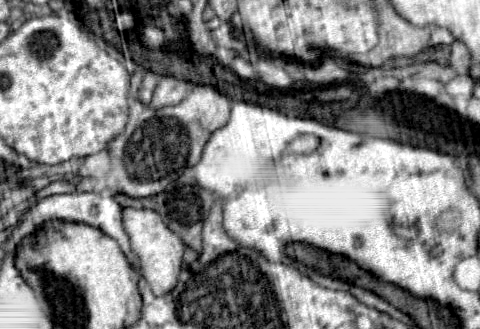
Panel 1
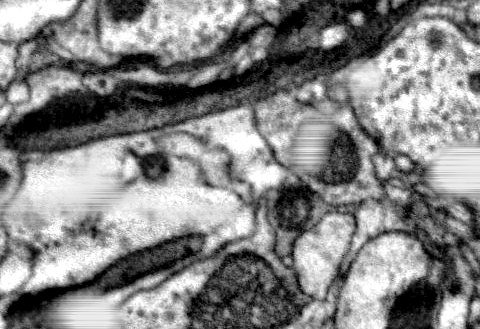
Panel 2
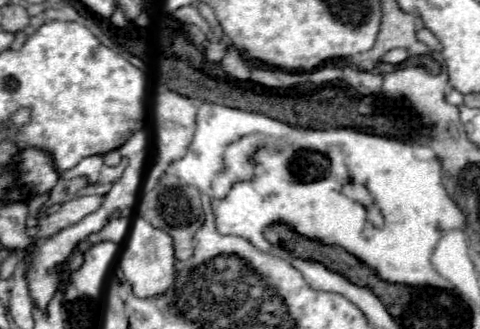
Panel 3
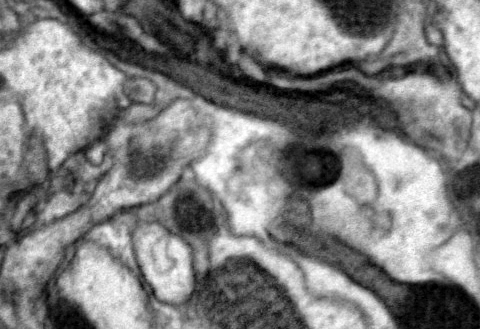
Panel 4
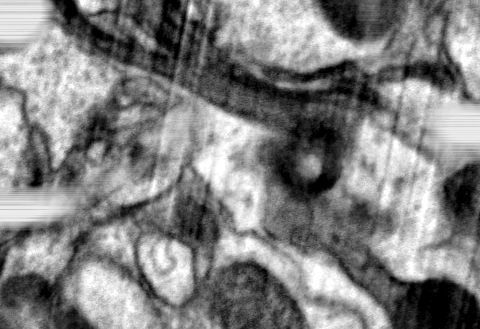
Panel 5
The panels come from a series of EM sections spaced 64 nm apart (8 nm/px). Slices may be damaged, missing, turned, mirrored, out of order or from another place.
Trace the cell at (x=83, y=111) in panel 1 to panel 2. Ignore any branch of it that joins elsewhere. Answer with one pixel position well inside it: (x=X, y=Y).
(x=432, y=91)

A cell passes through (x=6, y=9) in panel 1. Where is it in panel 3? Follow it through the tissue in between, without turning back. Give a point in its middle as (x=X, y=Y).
(x=15, y=19)

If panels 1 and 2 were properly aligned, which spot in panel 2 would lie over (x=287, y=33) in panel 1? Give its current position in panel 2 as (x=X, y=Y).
(x=192, y=33)

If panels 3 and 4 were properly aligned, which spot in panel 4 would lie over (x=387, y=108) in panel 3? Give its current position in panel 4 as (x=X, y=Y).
(x=399, y=110)

